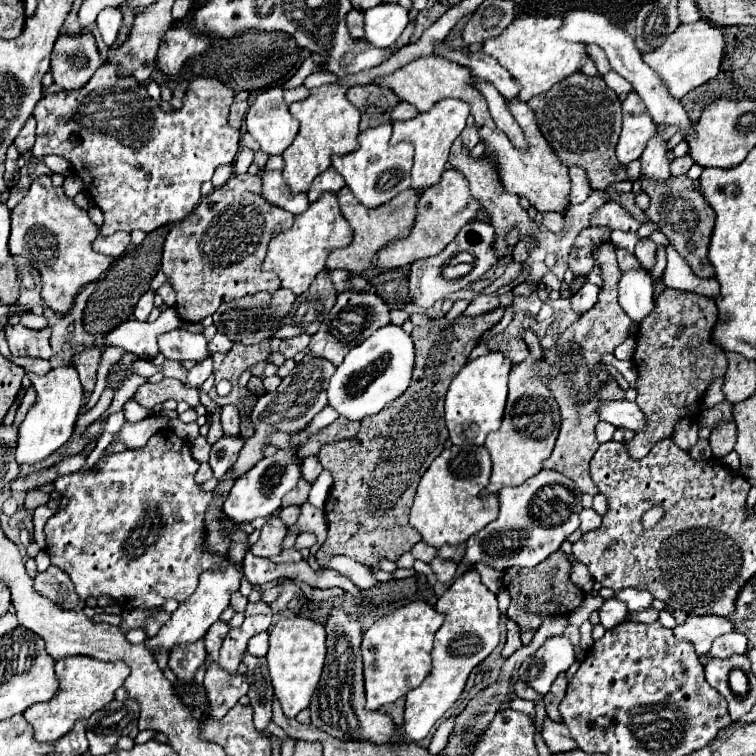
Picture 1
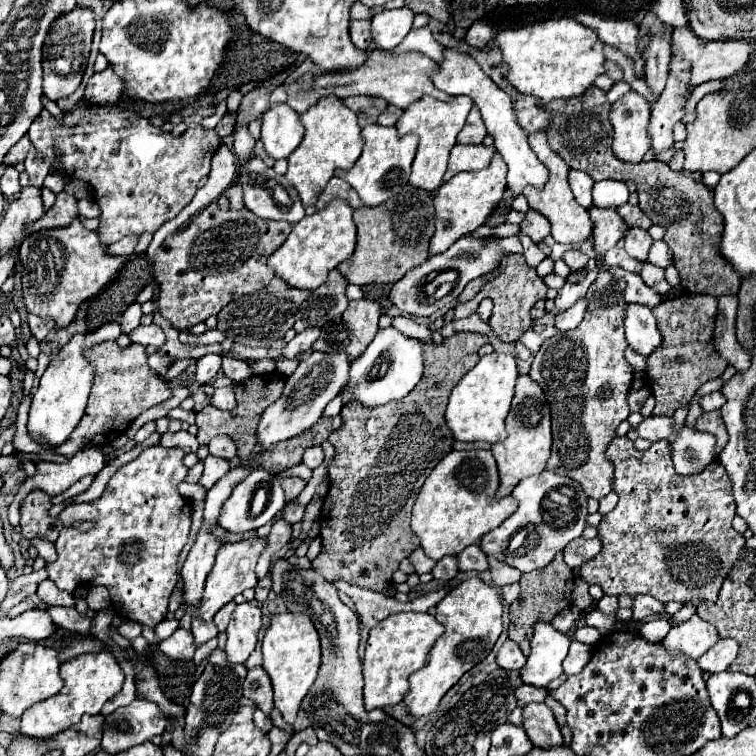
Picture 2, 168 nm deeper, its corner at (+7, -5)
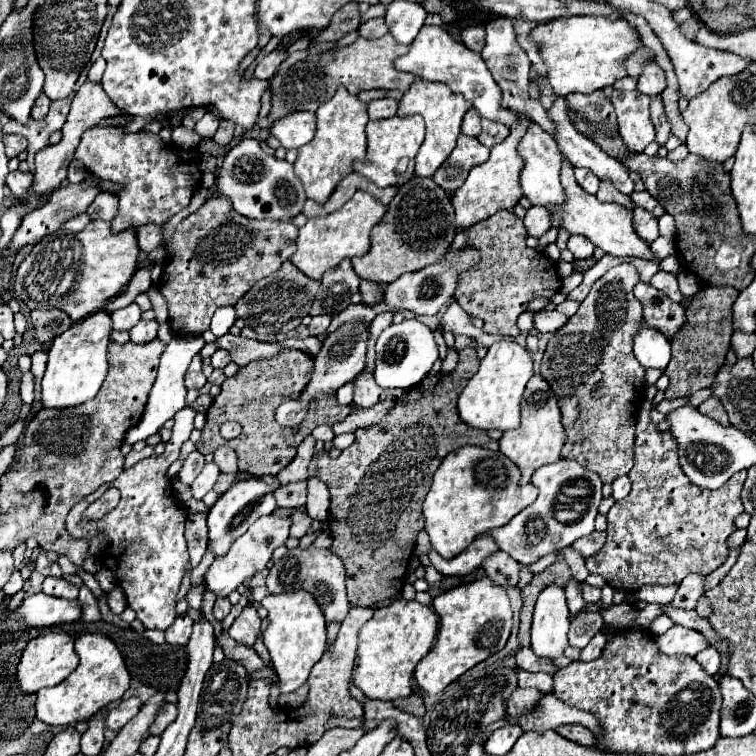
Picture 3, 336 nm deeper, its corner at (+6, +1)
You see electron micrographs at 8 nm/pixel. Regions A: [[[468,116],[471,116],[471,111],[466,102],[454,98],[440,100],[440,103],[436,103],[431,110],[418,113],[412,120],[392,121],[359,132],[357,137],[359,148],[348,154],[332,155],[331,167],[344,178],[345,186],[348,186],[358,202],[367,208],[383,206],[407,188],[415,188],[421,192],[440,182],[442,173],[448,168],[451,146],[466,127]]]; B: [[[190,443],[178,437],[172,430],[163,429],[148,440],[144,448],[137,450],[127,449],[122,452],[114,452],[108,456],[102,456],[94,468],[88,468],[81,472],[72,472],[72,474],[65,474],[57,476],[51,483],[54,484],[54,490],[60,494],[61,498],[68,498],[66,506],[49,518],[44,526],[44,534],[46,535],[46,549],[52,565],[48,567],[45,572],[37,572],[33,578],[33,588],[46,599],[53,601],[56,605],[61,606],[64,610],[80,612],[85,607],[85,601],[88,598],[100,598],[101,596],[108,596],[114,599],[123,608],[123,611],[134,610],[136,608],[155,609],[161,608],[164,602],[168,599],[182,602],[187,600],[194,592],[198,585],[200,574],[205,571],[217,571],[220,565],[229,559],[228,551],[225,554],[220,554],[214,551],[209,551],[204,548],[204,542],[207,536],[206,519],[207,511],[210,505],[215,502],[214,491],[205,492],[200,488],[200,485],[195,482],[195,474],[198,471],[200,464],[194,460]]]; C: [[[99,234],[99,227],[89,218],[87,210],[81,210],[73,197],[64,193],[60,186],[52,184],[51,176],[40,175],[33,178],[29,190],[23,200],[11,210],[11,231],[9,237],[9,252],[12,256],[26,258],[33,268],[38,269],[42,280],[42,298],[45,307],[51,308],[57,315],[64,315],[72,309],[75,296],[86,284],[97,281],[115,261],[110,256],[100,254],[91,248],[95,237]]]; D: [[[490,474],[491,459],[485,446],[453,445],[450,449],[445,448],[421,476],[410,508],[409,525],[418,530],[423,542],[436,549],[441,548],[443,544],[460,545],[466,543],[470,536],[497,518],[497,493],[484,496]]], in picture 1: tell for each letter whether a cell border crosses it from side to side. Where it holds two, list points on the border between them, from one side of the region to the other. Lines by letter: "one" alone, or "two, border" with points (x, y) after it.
A: two, border (391, 123), (389, 141), (392, 144), (407, 141), (413, 148), (411, 187)
B: two, border (52, 565), (59, 567), (69, 577), (75, 594), (84, 601)
C: one
D: one

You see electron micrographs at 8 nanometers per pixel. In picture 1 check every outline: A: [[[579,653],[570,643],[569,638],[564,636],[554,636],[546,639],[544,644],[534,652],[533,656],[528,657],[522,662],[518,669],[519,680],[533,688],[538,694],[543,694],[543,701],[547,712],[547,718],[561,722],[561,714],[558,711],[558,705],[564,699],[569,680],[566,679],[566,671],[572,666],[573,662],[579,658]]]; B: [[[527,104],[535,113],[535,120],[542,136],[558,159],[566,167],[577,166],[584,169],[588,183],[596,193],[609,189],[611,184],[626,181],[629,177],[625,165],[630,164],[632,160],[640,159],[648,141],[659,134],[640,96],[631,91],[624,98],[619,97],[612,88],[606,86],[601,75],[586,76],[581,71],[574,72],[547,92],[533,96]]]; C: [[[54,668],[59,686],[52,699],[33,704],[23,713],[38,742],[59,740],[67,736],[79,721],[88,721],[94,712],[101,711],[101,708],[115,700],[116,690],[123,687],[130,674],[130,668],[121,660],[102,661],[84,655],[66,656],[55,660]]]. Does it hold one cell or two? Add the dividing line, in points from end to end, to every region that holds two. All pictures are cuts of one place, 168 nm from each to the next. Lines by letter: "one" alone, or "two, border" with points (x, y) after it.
A: two, border (564, 673), (561, 672), (553, 680), (549, 690), (543, 695)
B: two, border (622, 98), (620, 101), (622, 116), (620, 132), (614, 152), (616, 158), (624, 165)
C: one

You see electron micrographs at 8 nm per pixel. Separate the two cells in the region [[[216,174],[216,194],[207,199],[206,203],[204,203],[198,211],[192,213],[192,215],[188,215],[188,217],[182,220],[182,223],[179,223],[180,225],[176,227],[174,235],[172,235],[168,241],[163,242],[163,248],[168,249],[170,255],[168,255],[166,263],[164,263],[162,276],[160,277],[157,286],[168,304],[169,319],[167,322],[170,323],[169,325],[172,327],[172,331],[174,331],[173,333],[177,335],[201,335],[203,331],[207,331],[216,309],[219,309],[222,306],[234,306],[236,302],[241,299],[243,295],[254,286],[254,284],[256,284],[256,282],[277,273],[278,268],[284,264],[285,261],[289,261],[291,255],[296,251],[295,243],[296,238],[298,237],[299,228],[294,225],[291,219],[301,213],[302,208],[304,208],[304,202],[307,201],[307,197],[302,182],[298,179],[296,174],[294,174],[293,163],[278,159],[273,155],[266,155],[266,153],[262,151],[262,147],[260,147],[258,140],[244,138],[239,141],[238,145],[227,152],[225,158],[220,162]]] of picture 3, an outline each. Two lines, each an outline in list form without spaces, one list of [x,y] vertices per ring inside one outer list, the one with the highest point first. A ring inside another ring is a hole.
[[[241,139],[220,162],[217,195],[231,202],[238,214],[251,219],[291,220],[301,213],[307,201],[302,182],[294,174],[293,163],[266,155],[258,140]]]
[[[212,195],[212,197],[207,199],[206,203],[204,203],[198,211],[192,213],[192,215],[188,215],[188,217],[181,222],[182,223],[179,223],[180,225],[176,227],[174,235],[172,235],[168,241],[163,242],[163,248],[168,249],[170,255],[168,255],[168,259],[166,259],[166,263],[164,263],[162,276],[157,284],[160,293],[164,295],[164,299],[168,304],[169,319],[167,322],[170,323],[169,325],[172,327],[172,331],[174,331],[173,333],[177,335],[201,335],[203,331],[207,331],[216,309],[219,309],[222,306],[234,306],[236,302],[241,299],[243,295],[254,286],[254,284],[256,284],[256,282],[277,273],[278,268],[284,264],[285,261],[289,261],[291,255],[296,251],[295,243],[296,238],[298,237],[299,228],[294,225],[291,220],[247,218],[244,215],[238,214],[237,211],[234,211],[234,208],[231,208],[230,200],[223,197],[223,195]]]

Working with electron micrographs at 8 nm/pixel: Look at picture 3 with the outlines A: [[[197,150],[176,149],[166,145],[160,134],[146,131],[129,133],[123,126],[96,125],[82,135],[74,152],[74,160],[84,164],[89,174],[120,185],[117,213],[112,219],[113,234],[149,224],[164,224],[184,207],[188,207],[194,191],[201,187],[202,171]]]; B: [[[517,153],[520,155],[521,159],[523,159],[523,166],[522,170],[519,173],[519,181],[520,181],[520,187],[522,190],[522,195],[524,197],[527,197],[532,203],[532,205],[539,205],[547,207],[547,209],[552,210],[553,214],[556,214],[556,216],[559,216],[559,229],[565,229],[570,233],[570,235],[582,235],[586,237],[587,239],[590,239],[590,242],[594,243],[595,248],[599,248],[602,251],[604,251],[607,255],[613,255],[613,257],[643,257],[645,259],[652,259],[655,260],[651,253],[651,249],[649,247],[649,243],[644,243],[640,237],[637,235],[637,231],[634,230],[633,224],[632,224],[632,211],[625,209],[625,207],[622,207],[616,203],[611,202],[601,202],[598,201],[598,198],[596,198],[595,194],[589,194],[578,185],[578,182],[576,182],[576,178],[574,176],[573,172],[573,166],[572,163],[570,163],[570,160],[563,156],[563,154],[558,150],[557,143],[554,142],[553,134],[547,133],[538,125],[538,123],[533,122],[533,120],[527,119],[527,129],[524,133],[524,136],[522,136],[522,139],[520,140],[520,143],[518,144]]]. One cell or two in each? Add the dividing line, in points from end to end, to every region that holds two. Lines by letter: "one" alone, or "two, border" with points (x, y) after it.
A: one
B: two, border (563, 156), (560, 162), (558, 177), (564, 192), (564, 202), (555, 205), (551, 209)

